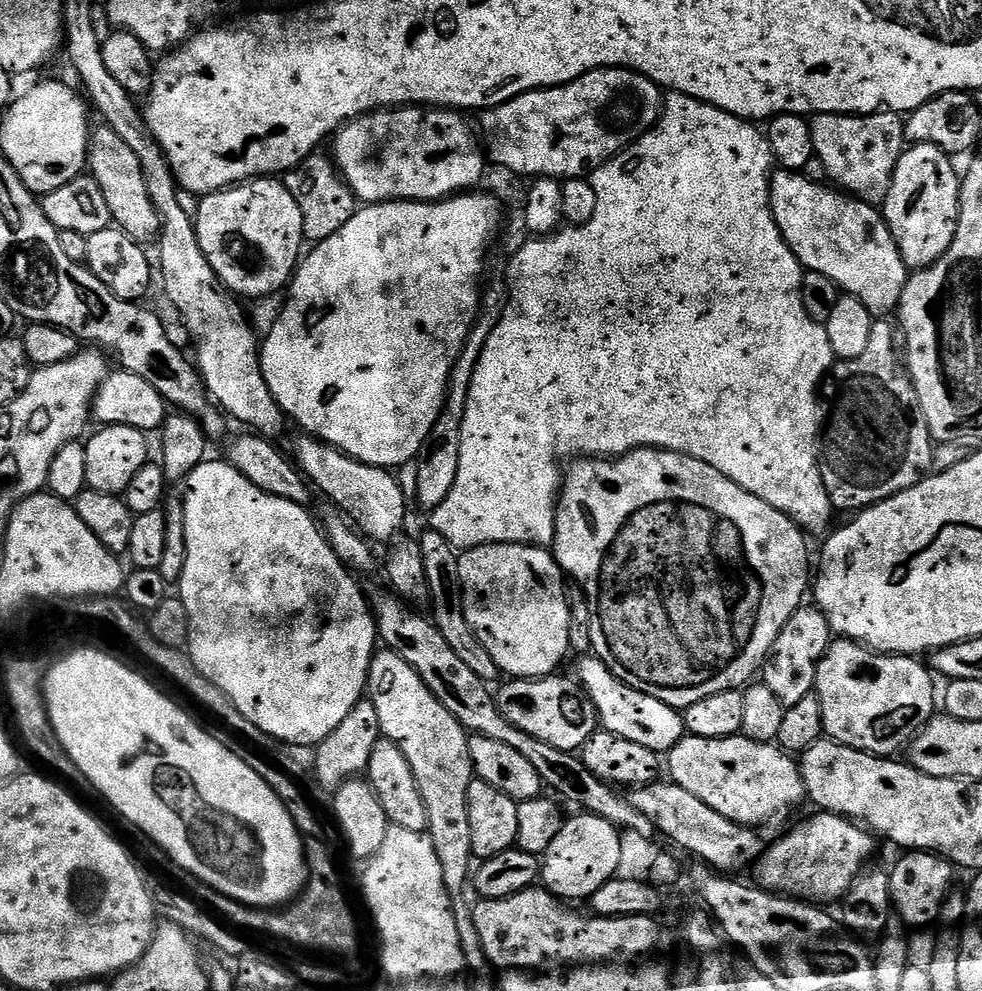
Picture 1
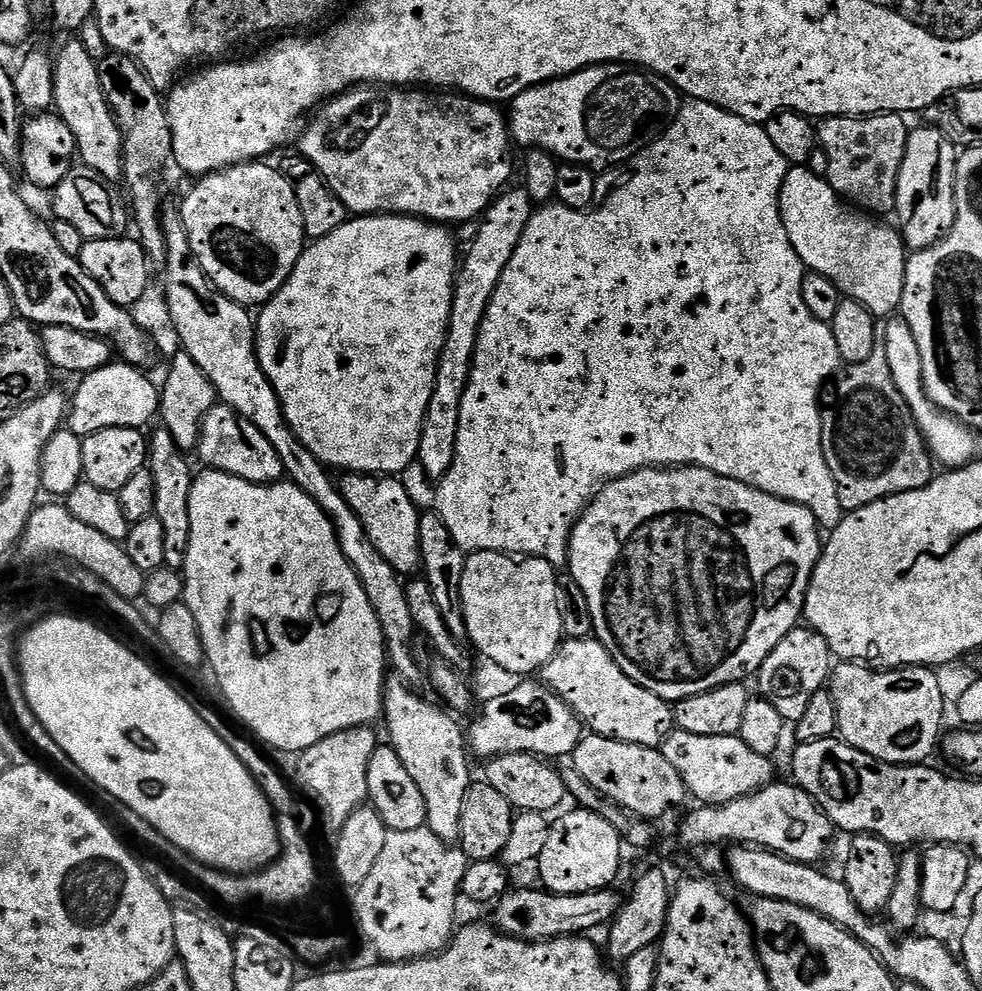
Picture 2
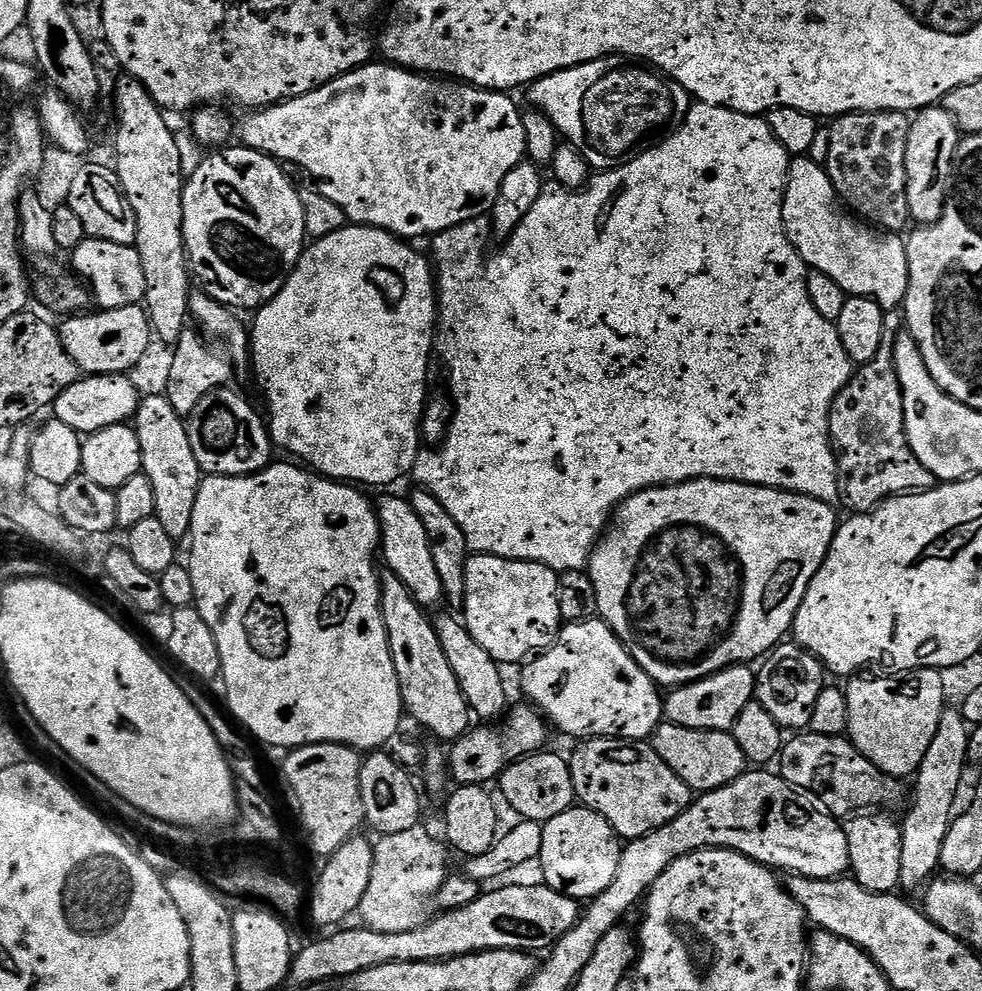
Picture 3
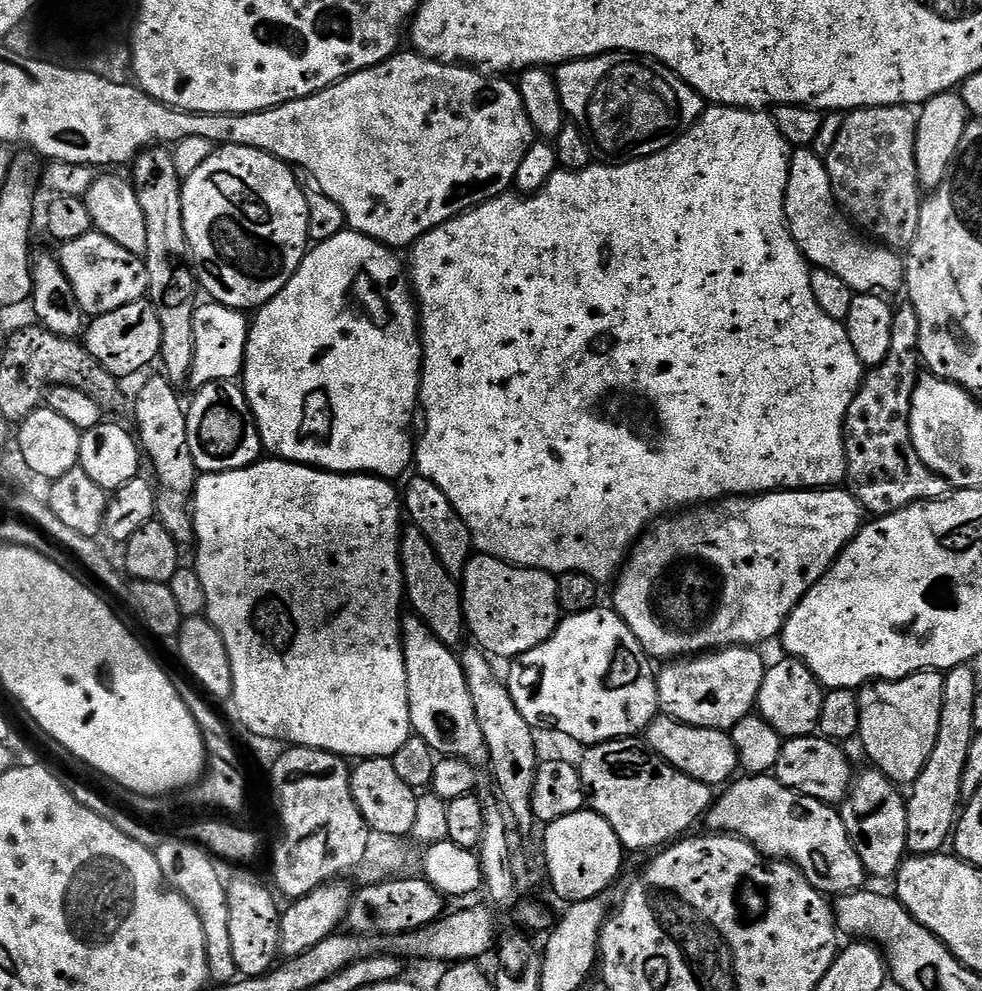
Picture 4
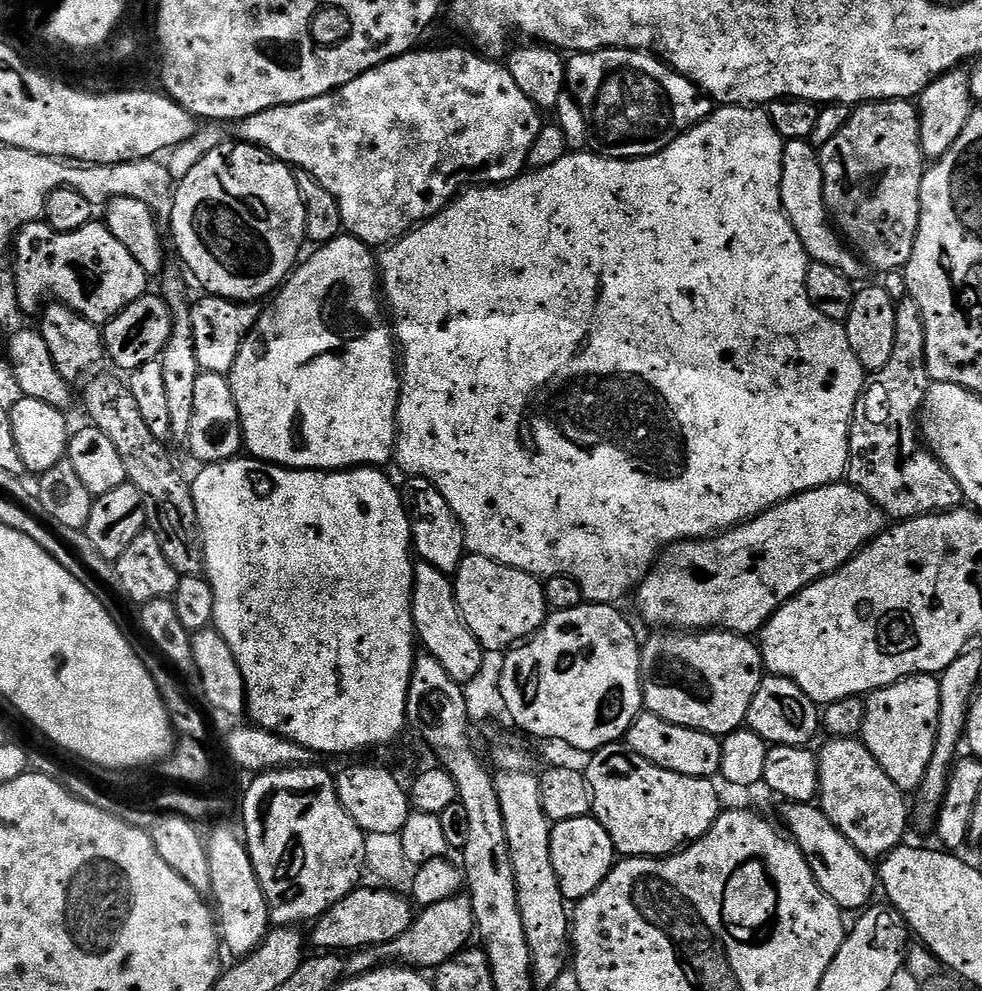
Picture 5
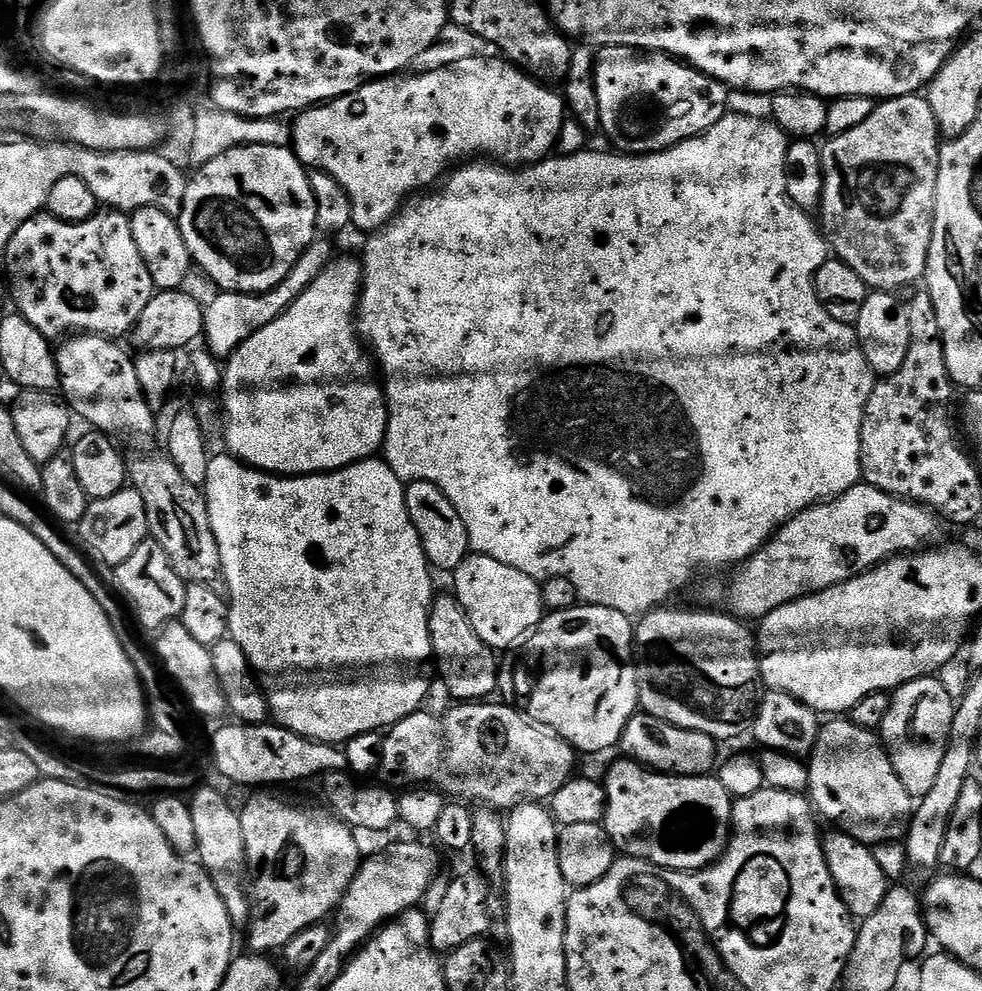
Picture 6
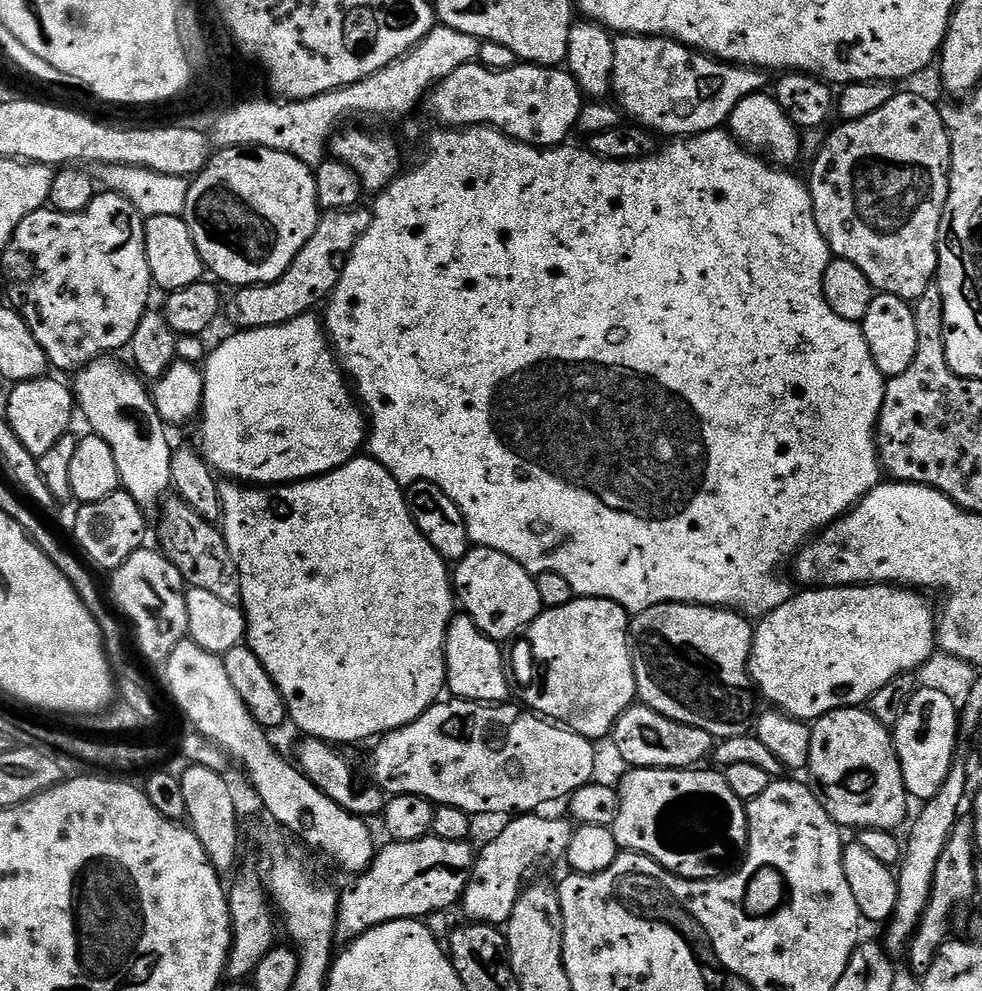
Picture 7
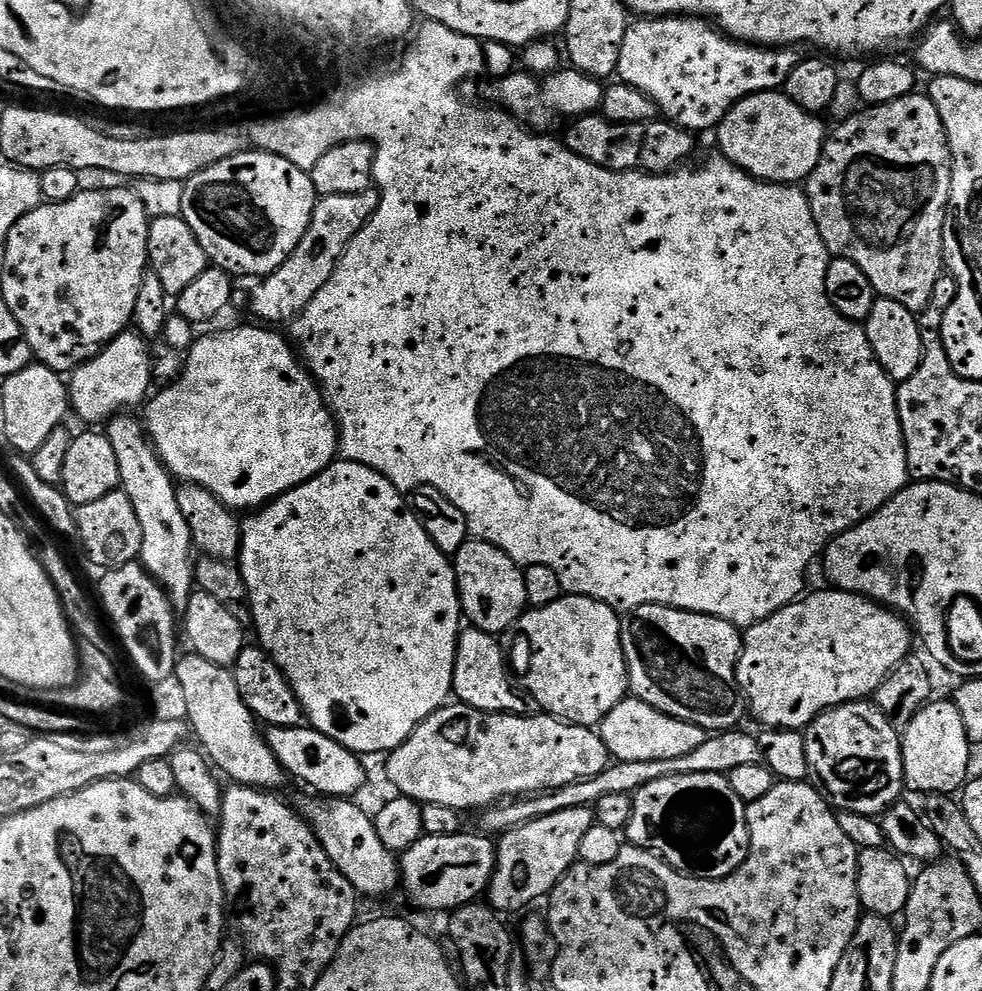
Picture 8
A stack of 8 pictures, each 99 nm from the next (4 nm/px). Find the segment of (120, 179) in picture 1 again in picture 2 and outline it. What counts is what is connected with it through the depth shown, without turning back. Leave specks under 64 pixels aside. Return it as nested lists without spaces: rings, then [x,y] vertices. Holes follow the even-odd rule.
[[[68,38],[54,56],[55,115],[74,134],[76,150],[81,165],[94,170],[103,180],[116,182],[124,174],[124,139],[112,107],[106,102],[102,82],[98,78],[98,63],[88,53],[80,38]]]

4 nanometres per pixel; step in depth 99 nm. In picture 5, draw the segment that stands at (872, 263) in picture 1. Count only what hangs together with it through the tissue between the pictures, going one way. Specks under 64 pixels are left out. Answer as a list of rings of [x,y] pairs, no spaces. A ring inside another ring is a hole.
[[[790,140],[784,146],[782,162],[782,206],[796,233],[802,238],[804,249],[815,263],[834,266],[854,282],[866,272],[863,259],[846,243],[838,231],[824,197],[824,171],[818,149],[808,140]]]

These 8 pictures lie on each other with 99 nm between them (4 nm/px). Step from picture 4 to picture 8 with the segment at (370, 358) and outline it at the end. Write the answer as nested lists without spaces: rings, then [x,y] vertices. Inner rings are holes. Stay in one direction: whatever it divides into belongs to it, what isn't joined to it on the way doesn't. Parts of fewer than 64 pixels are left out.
[[[237,326],[231,330],[217,331],[213,334],[214,336],[202,337],[201,335],[195,341],[193,347],[187,351],[186,363],[183,365],[183,372],[179,379],[161,387],[164,389],[156,397],[153,395],[146,404],[146,409],[148,408],[146,430],[164,467],[172,473],[177,481],[197,484],[200,488],[210,490],[226,507],[233,510],[241,510],[240,508],[259,509],[261,506],[275,500],[277,496],[281,496],[282,493],[312,480],[319,472],[326,471],[334,463],[340,447],[338,421],[332,409],[328,407],[320,385],[316,383],[316,379],[302,363],[301,357],[297,353],[297,357],[292,353],[291,346],[276,333],[279,331],[269,330],[264,326],[256,327],[260,328]]]

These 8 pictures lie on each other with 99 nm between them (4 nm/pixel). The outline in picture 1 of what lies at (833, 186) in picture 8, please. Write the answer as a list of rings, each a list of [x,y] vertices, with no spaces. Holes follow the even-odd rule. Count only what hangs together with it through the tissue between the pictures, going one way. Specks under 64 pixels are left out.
[[[881,110],[868,116],[843,116],[822,112],[811,117],[812,137],[814,138],[815,159],[826,166],[829,181],[837,189],[847,195],[864,201],[873,206],[883,205],[886,194],[890,190],[890,182],[896,173],[900,156],[904,153],[906,141],[904,138],[904,120],[895,112]]]

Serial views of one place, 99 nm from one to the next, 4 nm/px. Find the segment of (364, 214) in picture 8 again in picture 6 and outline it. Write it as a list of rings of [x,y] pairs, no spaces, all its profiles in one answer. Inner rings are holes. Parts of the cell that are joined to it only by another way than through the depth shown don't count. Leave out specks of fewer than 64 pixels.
[[[317,238],[312,241],[311,246],[298,258],[298,262],[292,267],[286,279],[278,282],[278,286],[259,294],[220,292],[212,301],[207,301],[202,340],[209,352],[217,358],[227,358],[235,348],[242,346],[242,342],[246,342],[258,330],[262,330],[262,326],[274,322],[274,318],[281,316],[300,297],[302,290],[306,290],[306,286],[310,286],[310,282],[314,282],[322,274],[322,270],[332,263],[334,253],[323,239]]]

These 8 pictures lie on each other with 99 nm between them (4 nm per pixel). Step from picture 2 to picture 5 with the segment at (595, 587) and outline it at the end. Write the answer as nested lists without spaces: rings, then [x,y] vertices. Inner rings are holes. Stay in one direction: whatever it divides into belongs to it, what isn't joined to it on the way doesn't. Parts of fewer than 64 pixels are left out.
[[[850,482],[827,484],[792,496],[760,516],[711,538],[671,544],[640,584],[640,612],[660,630],[723,630],[756,634],[768,619],[808,585],[849,564],[871,540],[885,531],[886,513]]]

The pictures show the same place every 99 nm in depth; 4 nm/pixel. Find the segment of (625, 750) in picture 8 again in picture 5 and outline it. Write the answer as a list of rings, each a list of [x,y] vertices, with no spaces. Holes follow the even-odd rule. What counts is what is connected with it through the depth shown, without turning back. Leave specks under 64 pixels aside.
[[[647,710],[641,711],[630,726],[626,743],[629,748],[642,754],[642,758],[654,762],[654,766],[683,776],[715,777],[719,773],[722,762],[722,750],[717,737],[706,734],[702,730],[674,726],[674,722],[666,722],[666,718],[658,718]]]

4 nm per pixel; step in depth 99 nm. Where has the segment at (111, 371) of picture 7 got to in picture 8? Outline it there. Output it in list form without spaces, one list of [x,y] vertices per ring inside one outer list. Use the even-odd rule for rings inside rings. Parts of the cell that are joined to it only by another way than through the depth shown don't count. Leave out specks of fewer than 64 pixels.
[[[120,414],[107,421],[106,435],[118,457],[120,488],[128,495],[130,502],[134,502],[134,514],[138,514],[138,522],[142,525],[139,559],[165,589],[175,607],[184,610],[188,607],[188,598],[194,591],[196,578],[190,526],[186,526],[186,518],[182,518],[182,509],[178,506],[177,481],[160,461],[151,439],[146,435],[145,425],[141,421],[139,424],[130,415]]]

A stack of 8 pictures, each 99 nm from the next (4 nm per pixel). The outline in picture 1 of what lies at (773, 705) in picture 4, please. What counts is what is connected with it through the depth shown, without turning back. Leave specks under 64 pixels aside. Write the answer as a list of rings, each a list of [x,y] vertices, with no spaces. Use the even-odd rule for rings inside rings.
[[[801,606],[790,618],[790,622],[782,626],[764,662],[762,683],[777,696],[778,702],[782,702],[785,708],[813,695],[816,686],[816,667],[820,665],[820,660],[833,639],[834,633],[826,614],[822,614],[815,606]]]

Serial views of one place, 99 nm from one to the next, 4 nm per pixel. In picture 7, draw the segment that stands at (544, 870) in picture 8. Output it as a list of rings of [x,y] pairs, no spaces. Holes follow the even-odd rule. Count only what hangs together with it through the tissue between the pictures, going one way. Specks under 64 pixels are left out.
[[[520,814],[508,824],[484,849],[479,849],[472,866],[472,879],[468,881],[462,897],[462,909],[469,921],[493,926],[507,925],[520,893],[529,883],[532,871],[547,860],[556,860],[567,853],[574,831],[571,819],[547,820],[544,814]]]

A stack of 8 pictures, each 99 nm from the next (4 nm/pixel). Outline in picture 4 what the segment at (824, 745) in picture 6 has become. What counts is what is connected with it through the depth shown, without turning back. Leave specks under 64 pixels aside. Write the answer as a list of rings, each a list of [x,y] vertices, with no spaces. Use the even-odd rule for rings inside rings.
[[[867,770],[855,777],[846,799],[839,805],[842,822],[852,839],[858,858],[864,863],[864,871],[869,877],[884,880],[895,877],[900,865],[906,859],[906,814],[908,806],[905,797],[900,797],[901,789],[887,780],[882,773]]]

